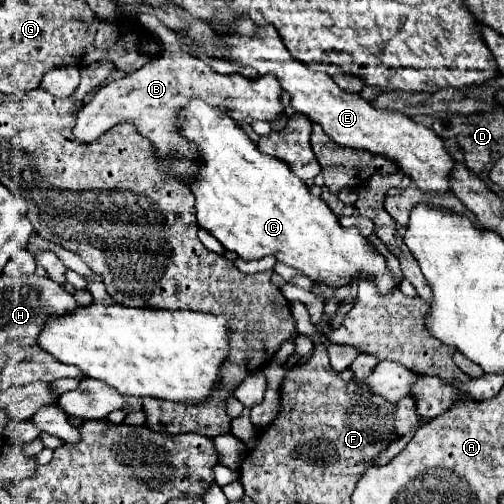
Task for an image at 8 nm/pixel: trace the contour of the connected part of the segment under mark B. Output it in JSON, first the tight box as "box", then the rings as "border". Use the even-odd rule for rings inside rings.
{"box":[73,57,285,185],"border":[[[157,57],[127,77],[103,85],[79,111],[73,135],[79,143],[87,145],[113,125],[133,123],[137,131],[153,143],[155,157],[167,167],[165,177],[175,177],[187,185],[189,173],[193,173],[193,151],[189,149],[189,143],[181,143],[175,117],[185,105],[189,105],[191,99],[203,99],[221,111],[239,111],[245,115],[245,123],[251,125],[253,121],[271,123],[285,113],[281,93],[283,89],[273,75],[263,75],[259,79],[247,79],[243,75],[219,75],[201,57]]]}

